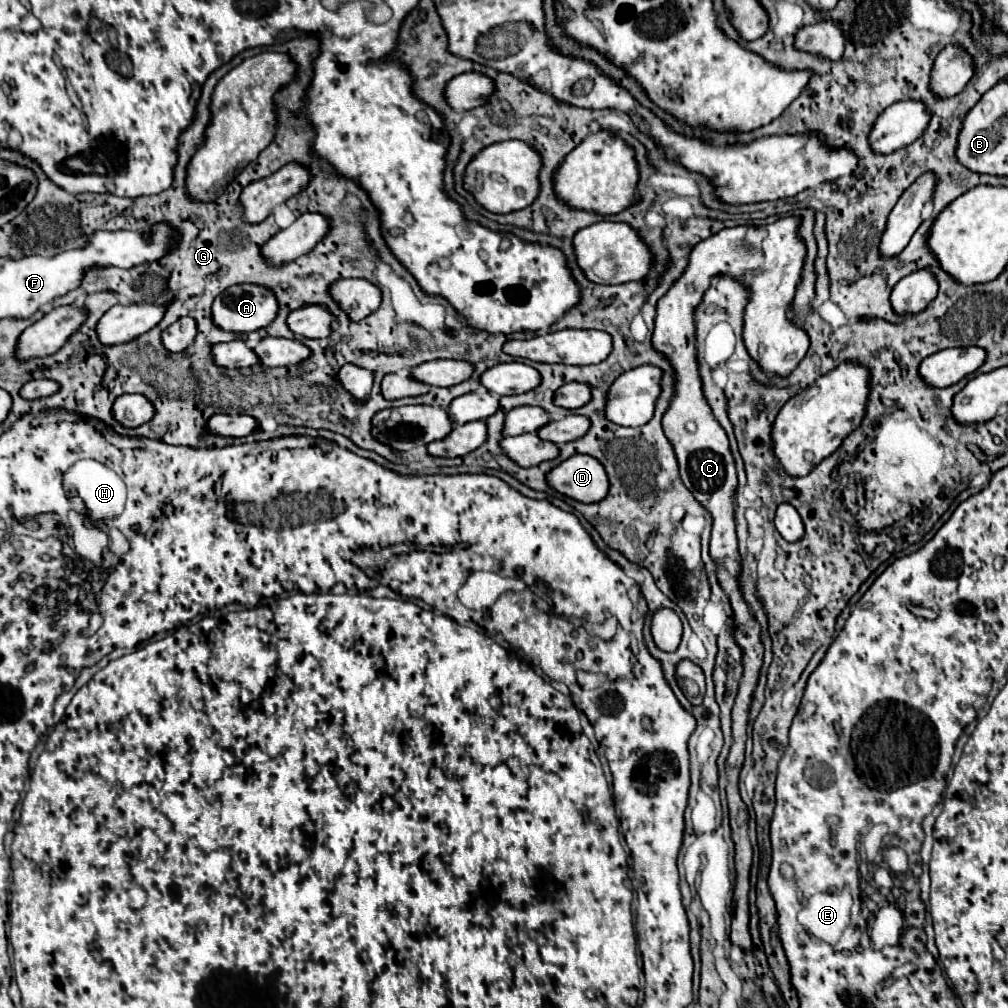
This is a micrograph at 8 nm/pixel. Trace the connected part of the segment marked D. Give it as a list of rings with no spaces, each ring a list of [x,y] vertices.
[[[575,454],[547,472],[547,484],[559,494],[587,504],[603,500],[609,490],[605,468],[585,454]]]

